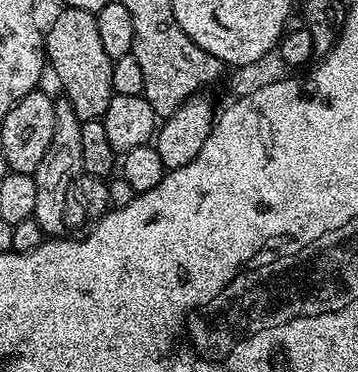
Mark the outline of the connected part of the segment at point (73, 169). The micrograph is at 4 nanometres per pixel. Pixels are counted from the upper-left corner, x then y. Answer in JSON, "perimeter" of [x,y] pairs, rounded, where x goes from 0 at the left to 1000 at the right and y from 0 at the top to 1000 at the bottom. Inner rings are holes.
{"perimeter":[[[184,269],[156,274],[156,320],[151,323],[151,376],[140,376],[140,398],[128,398],[128,419],[117,419],[117,441],[106,441],[95,470],[106,495],[106,530],[95,548],[98,591],[117,613],[126,634],[168,634],[182,626],[179,573],[190,565],[190,508],[212,476],[226,476],[229,441],[229,355],[223,317],[201,282]]]}

